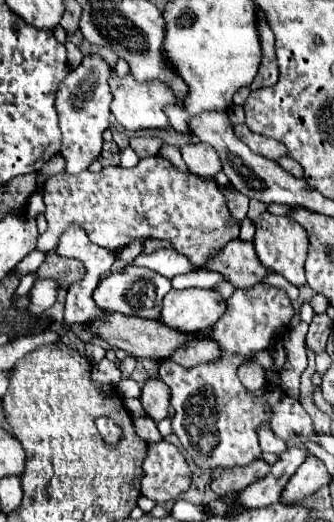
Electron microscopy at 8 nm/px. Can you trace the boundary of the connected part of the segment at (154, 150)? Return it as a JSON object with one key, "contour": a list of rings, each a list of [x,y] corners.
{"contour":[[[135,137],[135,139],[131,139],[131,149],[133,149],[139,157],[157,155],[161,145],[163,145],[161,139],[155,139],[155,137]]]}

